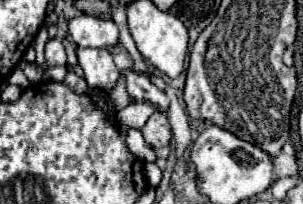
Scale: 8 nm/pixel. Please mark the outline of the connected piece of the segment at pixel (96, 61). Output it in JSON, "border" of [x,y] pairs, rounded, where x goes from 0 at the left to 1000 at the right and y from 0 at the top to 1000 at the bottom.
{"border":[[[261,240],[254,250],[274,377],[300,436],[366,446],[393,387],[393,338],[353,240]]]}

